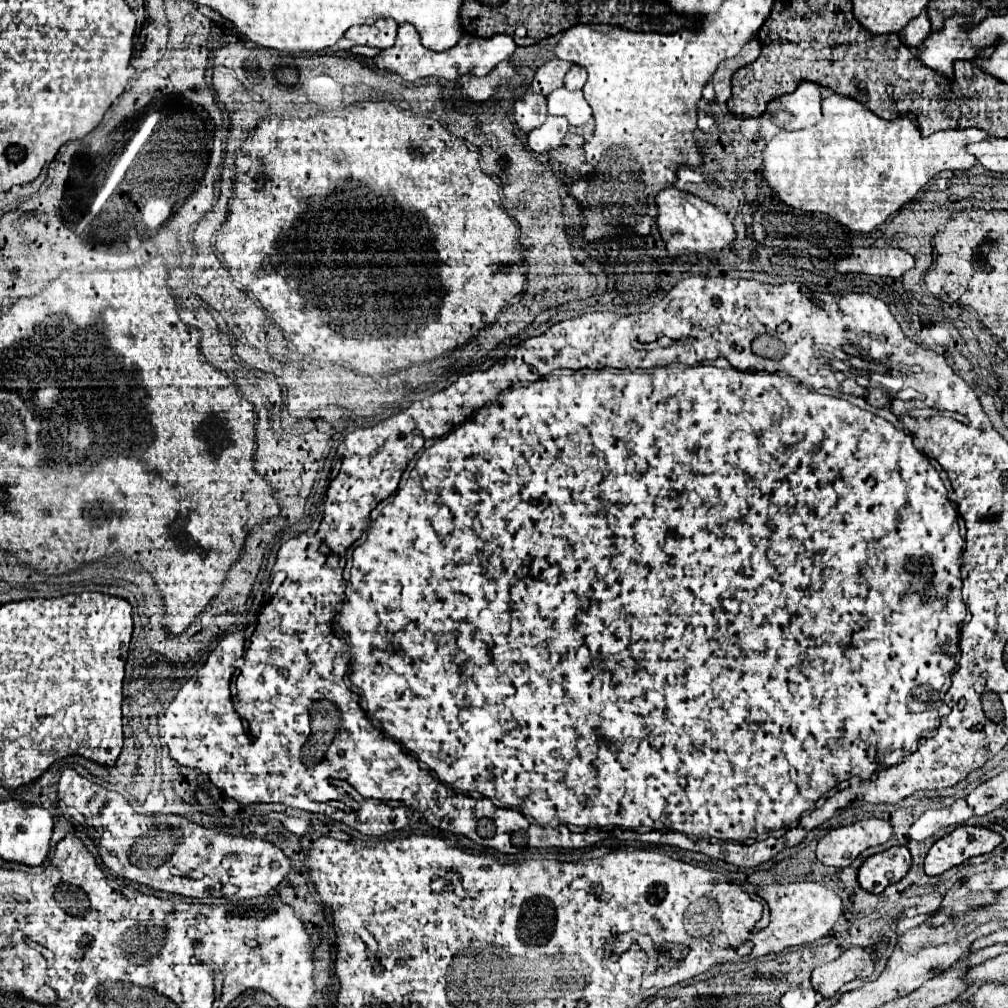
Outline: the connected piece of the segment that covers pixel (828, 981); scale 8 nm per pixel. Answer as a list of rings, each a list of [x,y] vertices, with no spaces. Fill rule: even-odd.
[[[850,947],[836,961],[820,965],[812,973],[812,989],[824,999],[834,997],[834,993],[848,981],[866,979],[874,971],[874,961],[866,949]]]

